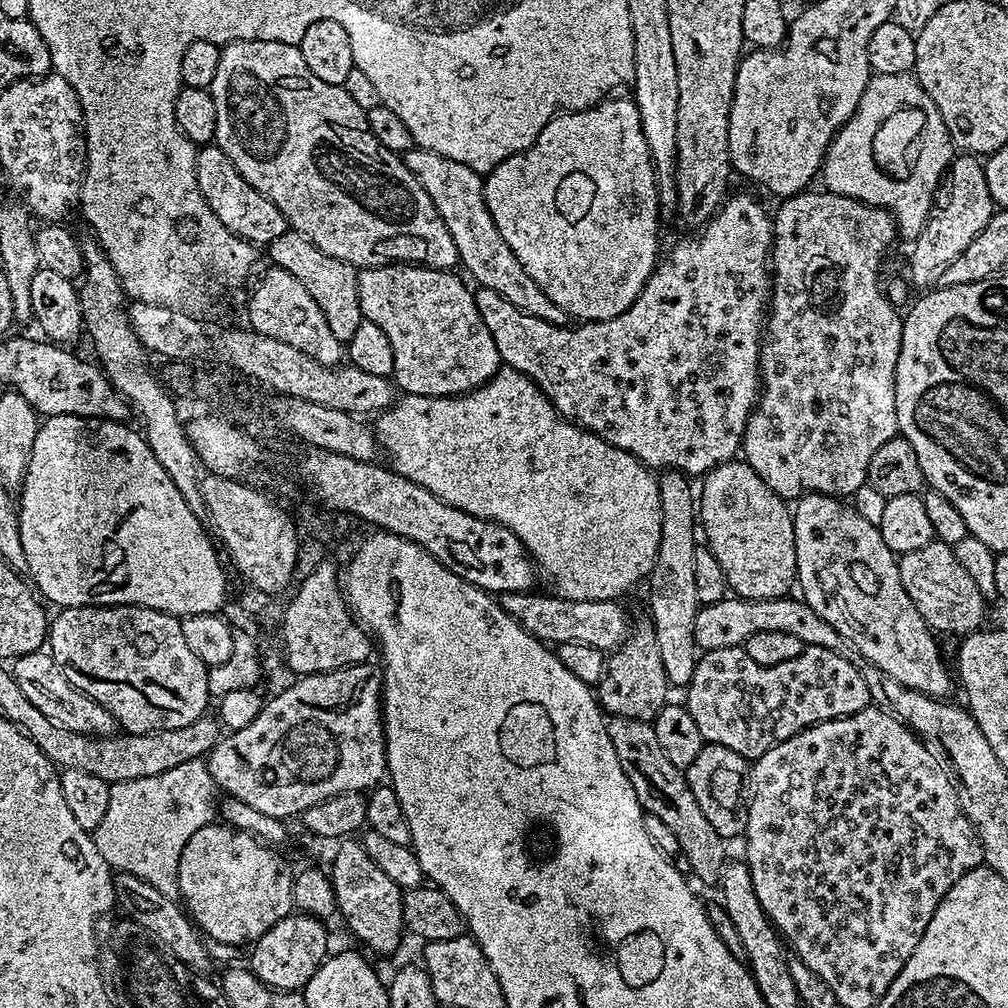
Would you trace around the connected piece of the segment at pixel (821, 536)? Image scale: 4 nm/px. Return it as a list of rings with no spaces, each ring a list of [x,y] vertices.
[[[819,492],[807,493],[795,501],[792,512],[794,526],[794,550],[796,551],[796,580],[799,595],[804,603],[814,610],[834,630],[842,634],[850,644],[862,654],[865,662],[878,666],[890,678],[902,682],[910,690],[928,692],[928,672],[940,672],[944,664],[940,661],[937,637],[928,623],[918,614],[910,594],[902,586],[897,553],[892,552],[882,542],[882,534],[877,525],[856,513],[855,507],[848,508],[843,499],[826,496]]]

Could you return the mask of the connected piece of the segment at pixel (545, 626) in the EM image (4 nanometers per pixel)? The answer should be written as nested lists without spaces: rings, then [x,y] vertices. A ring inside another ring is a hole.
[[[536,591],[505,592],[499,597],[499,601],[531,636],[536,636],[549,645],[582,642],[601,650],[615,650],[629,635],[628,616],[619,608],[616,600],[564,600],[555,594],[543,596]]]

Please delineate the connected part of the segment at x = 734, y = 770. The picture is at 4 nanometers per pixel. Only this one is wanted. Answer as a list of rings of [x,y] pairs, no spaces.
[[[705,743],[698,758],[690,762],[686,775],[694,802],[698,802],[710,826],[725,838],[743,837],[748,830],[748,804],[752,800],[749,761],[726,746]]]

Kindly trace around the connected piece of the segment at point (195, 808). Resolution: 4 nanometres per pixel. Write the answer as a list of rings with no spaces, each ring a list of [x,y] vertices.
[[[203,759],[191,760],[190,762],[182,762],[182,766],[174,766],[174,770],[166,770],[162,774],[154,774],[150,778],[138,778],[137,780],[123,780],[110,787],[110,806],[106,806],[106,818],[102,818],[102,822],[96,828],[94,839],[98,846],[98,854],[102,854],[102,858],[108,863],[108,867],[115,870],[117,873],[131,873],[156,887],[158,890],[167,894],[172,894],[177,891],[176,875],[178,874],[178,862],[182,850],[186,846],[186,842],[190,842],[190,834],[194,834],[194,830],[198,830],[202,826],[213,823],[212,808],[214,812],[214,802],[212,806],[212,795],[217,795],[218,789],[214,778],[210,774],[207,763]]]

